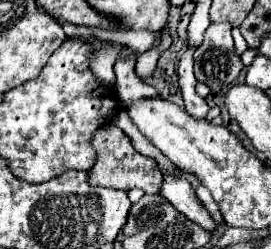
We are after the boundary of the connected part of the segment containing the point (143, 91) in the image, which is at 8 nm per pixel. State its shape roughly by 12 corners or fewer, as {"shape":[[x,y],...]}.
{"shape":[[136,60],[114,64],[116,90],[126,110],[142,98],[158,98],[158,92],[134,74]]}

